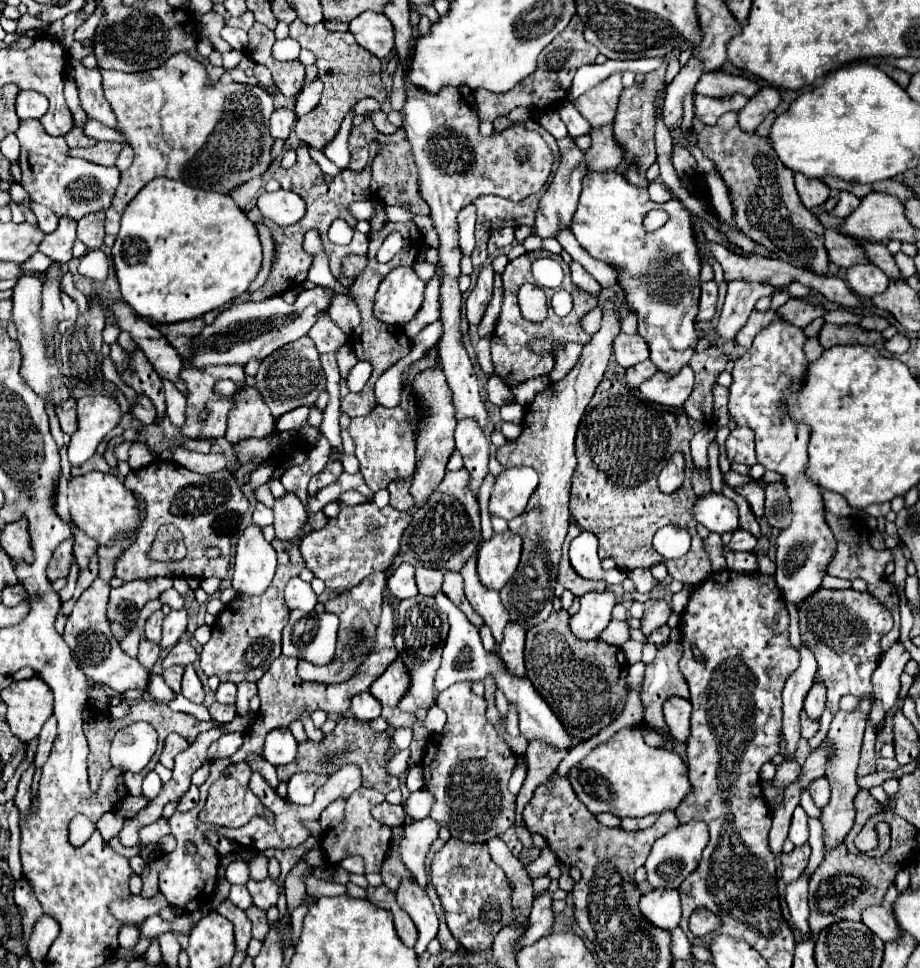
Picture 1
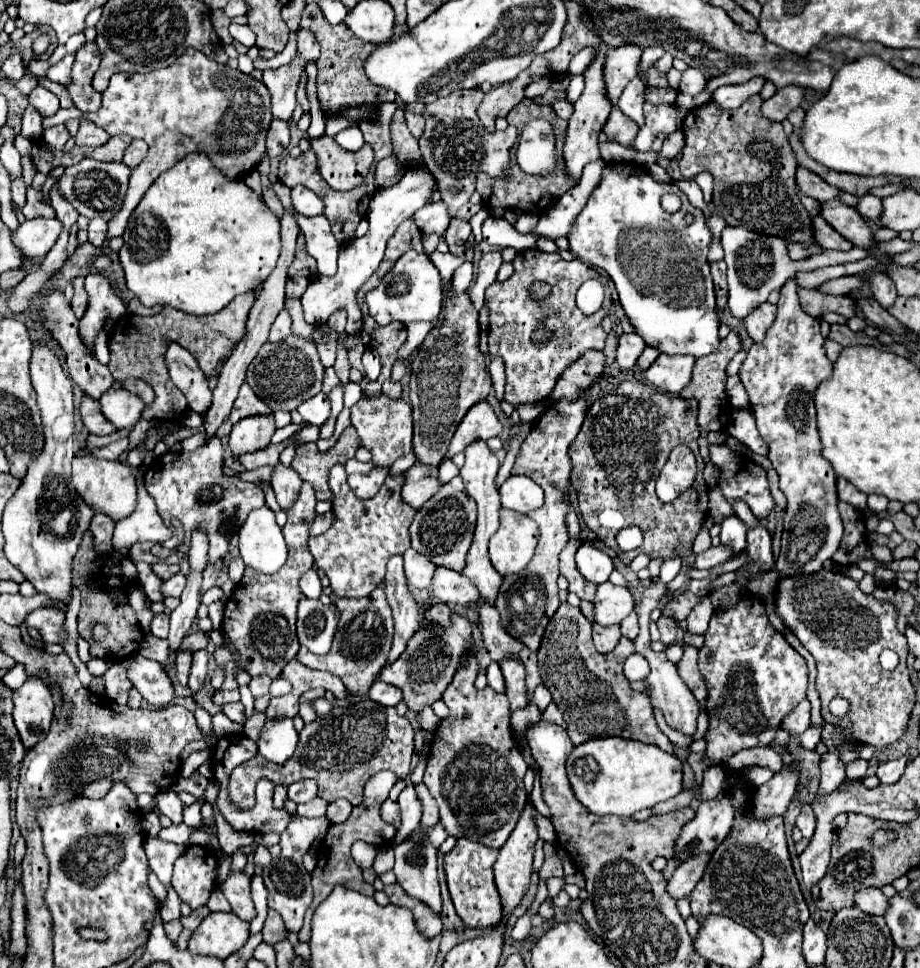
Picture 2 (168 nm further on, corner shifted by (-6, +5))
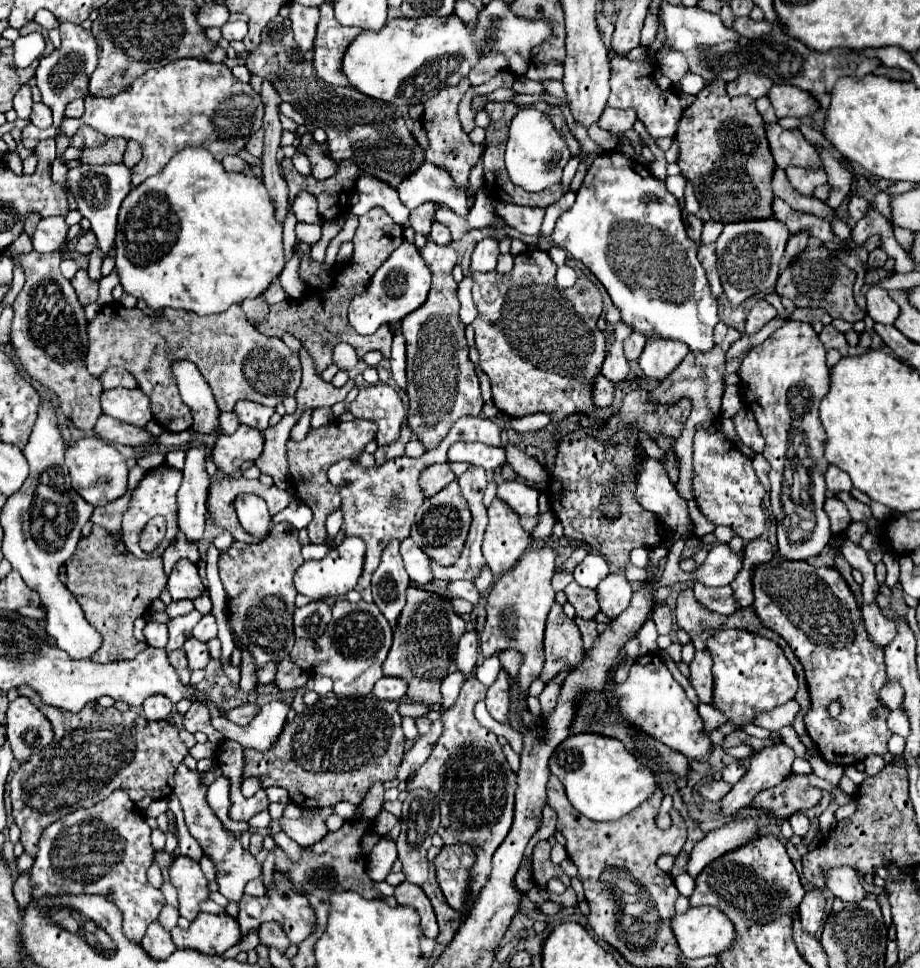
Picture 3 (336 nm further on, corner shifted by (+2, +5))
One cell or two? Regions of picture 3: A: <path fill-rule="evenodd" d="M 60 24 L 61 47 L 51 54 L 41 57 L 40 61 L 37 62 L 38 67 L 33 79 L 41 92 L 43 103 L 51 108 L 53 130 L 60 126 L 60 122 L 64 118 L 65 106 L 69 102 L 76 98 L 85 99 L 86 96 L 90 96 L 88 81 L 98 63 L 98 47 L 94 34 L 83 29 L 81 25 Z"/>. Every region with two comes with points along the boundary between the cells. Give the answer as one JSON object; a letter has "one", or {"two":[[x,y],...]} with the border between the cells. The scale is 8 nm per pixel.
{"A":"one"}

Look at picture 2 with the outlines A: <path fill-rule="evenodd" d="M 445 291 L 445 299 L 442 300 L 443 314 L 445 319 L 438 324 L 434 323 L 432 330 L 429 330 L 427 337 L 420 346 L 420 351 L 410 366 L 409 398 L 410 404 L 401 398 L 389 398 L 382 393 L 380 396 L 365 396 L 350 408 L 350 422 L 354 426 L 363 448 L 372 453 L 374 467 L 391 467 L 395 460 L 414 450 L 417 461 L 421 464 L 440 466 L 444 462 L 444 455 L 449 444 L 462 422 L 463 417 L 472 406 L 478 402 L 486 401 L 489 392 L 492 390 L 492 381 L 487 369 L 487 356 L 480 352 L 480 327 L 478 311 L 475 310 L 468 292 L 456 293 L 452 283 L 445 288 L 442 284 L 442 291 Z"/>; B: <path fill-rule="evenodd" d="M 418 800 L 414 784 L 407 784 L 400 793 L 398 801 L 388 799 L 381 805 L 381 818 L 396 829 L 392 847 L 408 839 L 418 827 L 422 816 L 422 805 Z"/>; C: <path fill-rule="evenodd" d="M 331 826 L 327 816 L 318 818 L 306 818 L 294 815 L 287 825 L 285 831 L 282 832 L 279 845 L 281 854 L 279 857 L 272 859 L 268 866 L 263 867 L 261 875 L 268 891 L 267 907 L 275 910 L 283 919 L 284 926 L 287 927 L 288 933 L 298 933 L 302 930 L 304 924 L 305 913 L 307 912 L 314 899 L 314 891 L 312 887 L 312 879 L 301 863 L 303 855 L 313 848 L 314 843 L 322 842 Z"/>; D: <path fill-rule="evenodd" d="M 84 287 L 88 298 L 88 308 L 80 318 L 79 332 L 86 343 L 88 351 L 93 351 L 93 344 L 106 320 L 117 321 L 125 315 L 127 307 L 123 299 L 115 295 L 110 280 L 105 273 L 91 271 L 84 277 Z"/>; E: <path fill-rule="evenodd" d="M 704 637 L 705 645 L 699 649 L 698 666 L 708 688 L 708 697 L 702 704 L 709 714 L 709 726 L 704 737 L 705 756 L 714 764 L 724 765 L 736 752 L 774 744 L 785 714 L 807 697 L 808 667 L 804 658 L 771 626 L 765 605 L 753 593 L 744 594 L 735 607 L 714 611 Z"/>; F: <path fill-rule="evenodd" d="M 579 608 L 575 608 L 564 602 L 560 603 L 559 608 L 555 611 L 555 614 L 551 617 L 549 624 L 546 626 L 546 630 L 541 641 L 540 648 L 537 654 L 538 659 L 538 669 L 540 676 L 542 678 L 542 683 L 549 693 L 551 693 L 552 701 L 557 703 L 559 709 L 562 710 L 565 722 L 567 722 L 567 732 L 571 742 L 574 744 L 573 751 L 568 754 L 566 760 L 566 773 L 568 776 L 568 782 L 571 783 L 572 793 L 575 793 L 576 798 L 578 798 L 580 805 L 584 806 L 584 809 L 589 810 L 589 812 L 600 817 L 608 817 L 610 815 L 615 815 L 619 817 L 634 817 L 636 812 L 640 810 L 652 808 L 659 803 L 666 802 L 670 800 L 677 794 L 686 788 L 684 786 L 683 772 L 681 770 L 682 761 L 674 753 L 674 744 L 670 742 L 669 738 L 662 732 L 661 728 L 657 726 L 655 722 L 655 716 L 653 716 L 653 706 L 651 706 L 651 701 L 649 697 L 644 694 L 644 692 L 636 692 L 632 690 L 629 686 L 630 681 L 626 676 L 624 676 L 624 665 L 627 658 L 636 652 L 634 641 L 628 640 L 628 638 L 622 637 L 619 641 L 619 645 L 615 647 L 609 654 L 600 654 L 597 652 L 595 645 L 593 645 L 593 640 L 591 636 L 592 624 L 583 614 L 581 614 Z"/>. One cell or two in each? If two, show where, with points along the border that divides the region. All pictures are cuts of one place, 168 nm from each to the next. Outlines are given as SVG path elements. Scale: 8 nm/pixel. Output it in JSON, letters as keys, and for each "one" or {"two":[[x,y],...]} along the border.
{"A":{"two":[[410,404],[412,418],[411,443],[413,449]]},"B":{"two":[[398,801],[400,823],[397,829]]},"C":"one","D":"one","E":"one","F":{"two":[[574,746],[593,737],[618,736],[656,745],[669,753],[674,753]]}}

